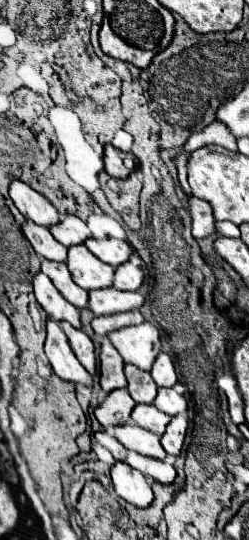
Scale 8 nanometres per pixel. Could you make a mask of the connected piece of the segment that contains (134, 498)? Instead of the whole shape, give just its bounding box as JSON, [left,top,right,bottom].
[111,462,153,508]

